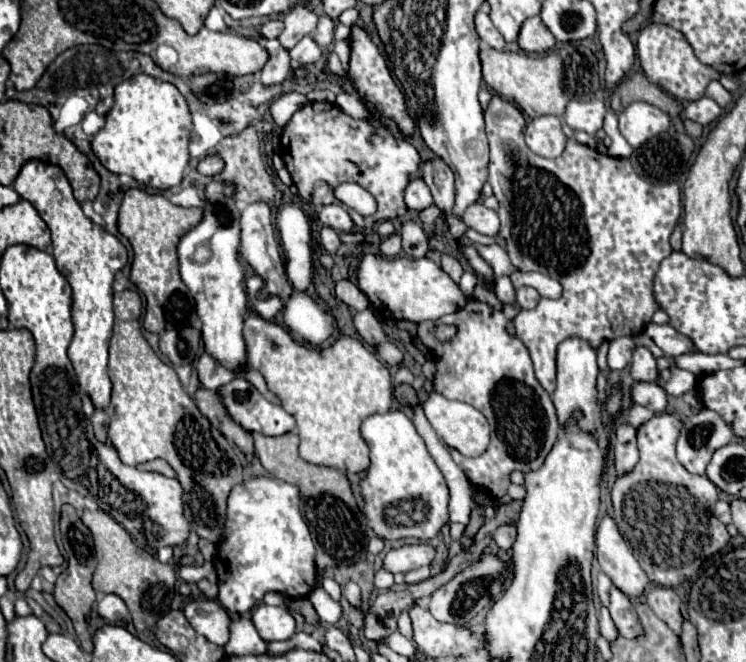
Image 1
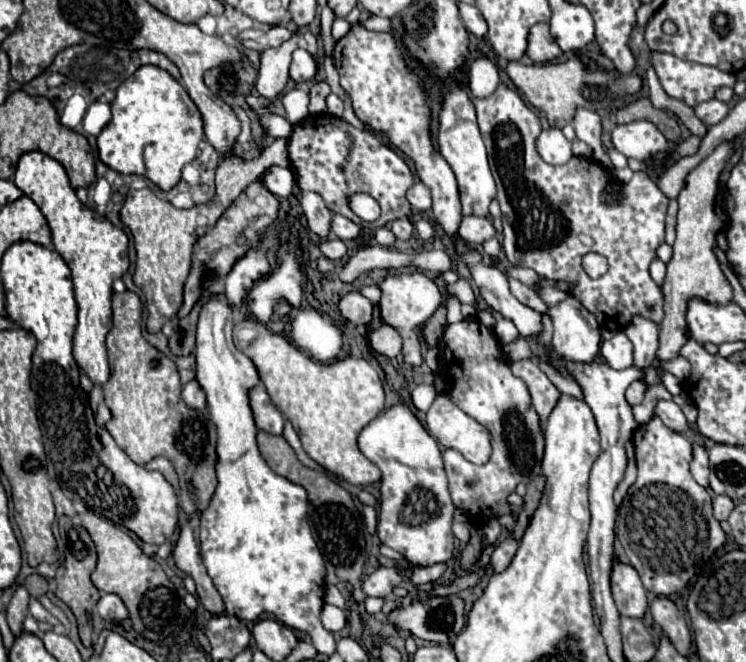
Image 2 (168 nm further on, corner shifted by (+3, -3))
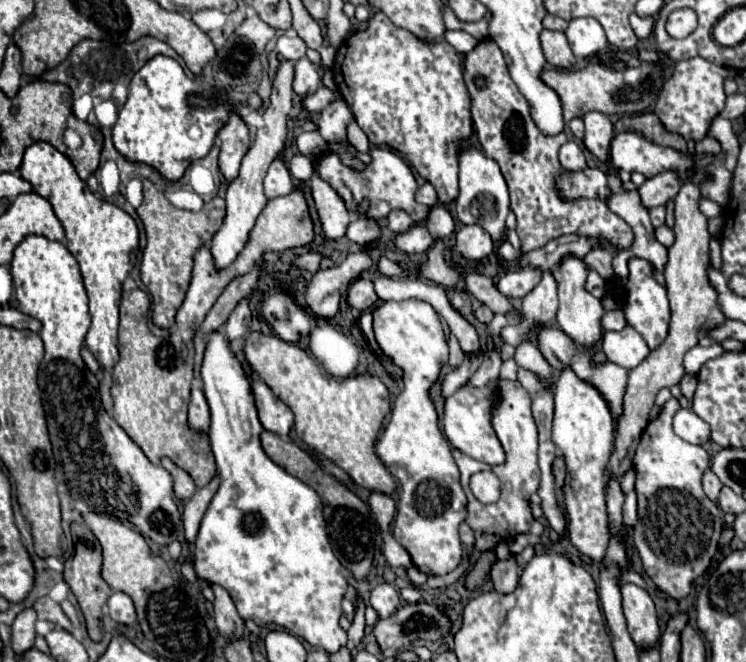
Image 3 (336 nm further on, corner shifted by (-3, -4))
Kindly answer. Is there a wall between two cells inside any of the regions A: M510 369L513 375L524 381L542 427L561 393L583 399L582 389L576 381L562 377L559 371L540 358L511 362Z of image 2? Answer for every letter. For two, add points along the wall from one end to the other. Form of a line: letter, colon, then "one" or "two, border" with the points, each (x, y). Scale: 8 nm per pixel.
A: two, border (534, 358), (534, 362), (540, 370), (561, 392)

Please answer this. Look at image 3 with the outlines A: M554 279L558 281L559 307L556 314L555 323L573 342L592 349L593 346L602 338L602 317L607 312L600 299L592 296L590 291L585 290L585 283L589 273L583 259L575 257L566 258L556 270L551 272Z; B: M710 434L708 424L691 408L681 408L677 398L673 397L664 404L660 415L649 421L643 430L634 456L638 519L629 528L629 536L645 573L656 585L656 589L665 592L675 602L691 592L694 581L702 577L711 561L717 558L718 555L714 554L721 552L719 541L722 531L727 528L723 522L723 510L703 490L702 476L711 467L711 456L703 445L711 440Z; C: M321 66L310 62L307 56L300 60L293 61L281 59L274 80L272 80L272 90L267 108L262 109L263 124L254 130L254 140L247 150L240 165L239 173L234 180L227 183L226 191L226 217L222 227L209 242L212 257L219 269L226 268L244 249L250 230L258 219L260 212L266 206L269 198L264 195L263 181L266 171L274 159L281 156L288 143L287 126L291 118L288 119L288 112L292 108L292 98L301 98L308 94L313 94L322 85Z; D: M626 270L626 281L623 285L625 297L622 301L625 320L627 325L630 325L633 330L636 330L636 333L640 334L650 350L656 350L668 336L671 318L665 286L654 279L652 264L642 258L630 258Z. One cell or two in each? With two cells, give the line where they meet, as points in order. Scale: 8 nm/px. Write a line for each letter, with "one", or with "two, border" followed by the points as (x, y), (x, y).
A: one
B: two, border (680, 406), (672, 416), (673, 431), (691, 443), (702, 445)
C: two, border (295, 61), (291, 87), (296, 97)
D: one

